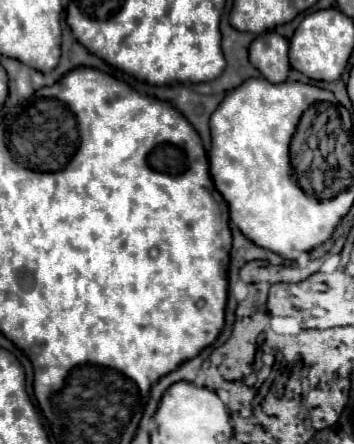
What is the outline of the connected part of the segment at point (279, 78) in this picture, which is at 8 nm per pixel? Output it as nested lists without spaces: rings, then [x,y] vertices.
[[[266,32],[250,44],[250,62],[274,84],[284,82],[290,72],[288,40],[276,32]]]

